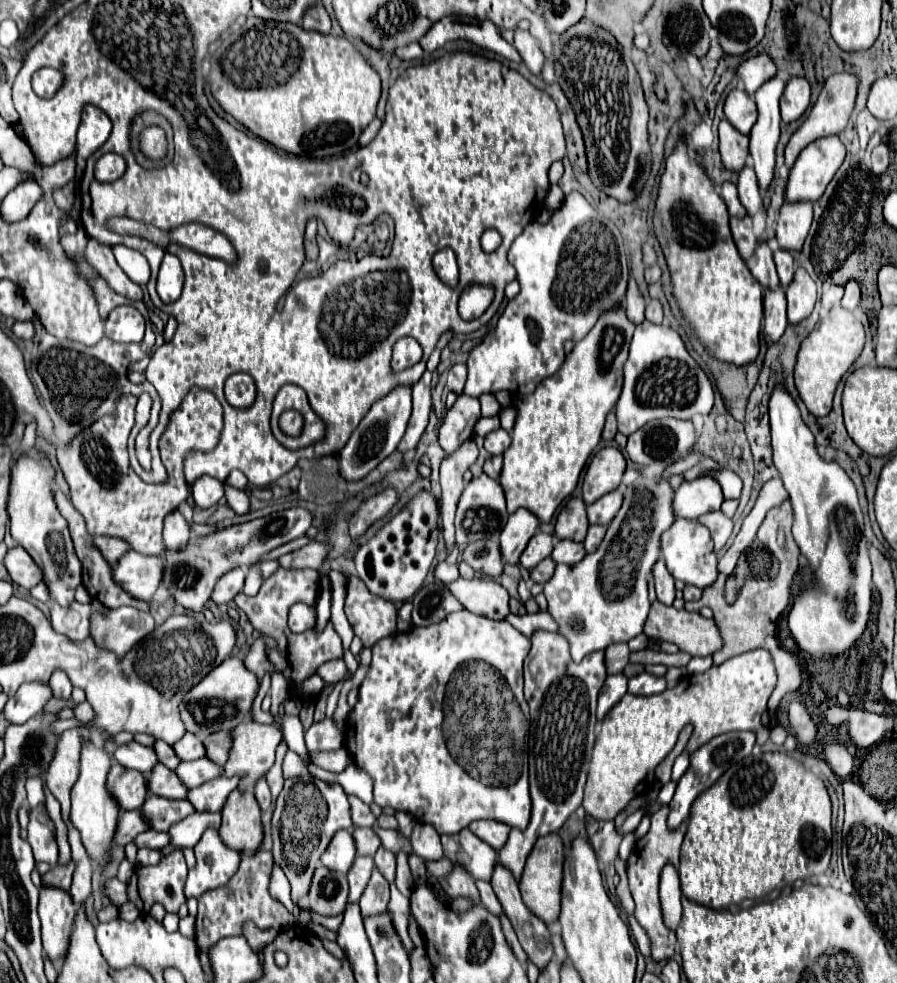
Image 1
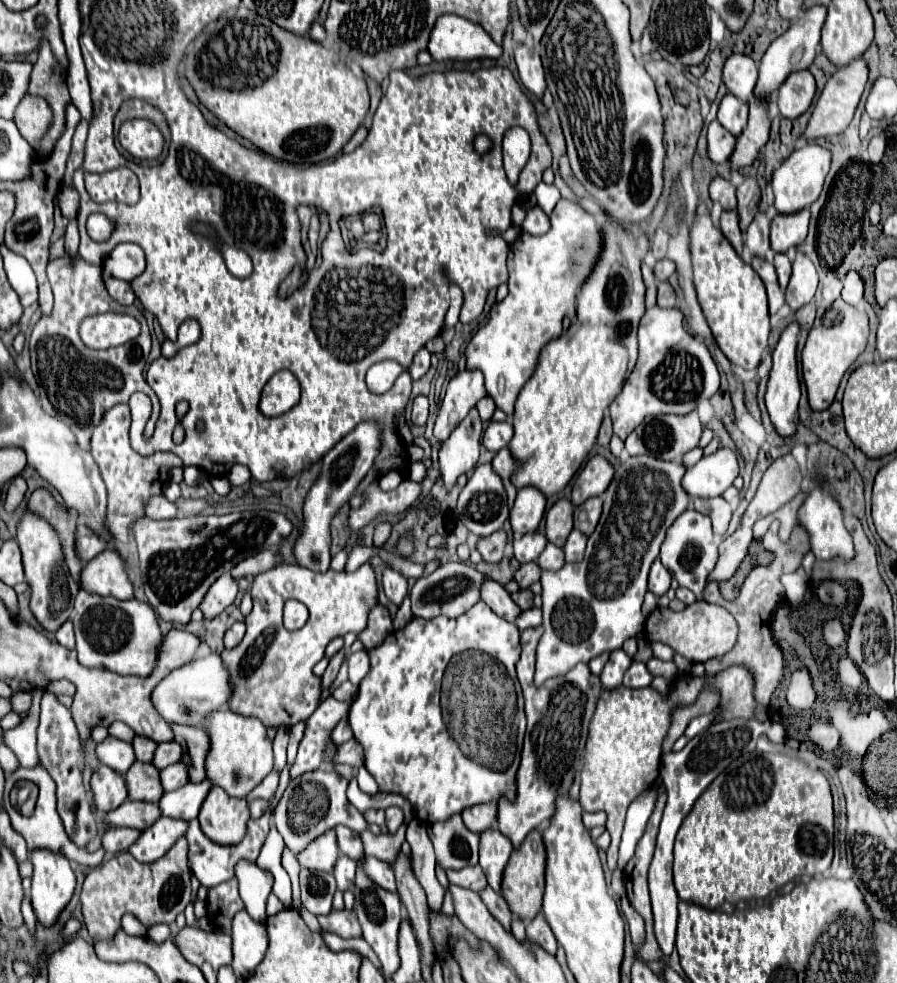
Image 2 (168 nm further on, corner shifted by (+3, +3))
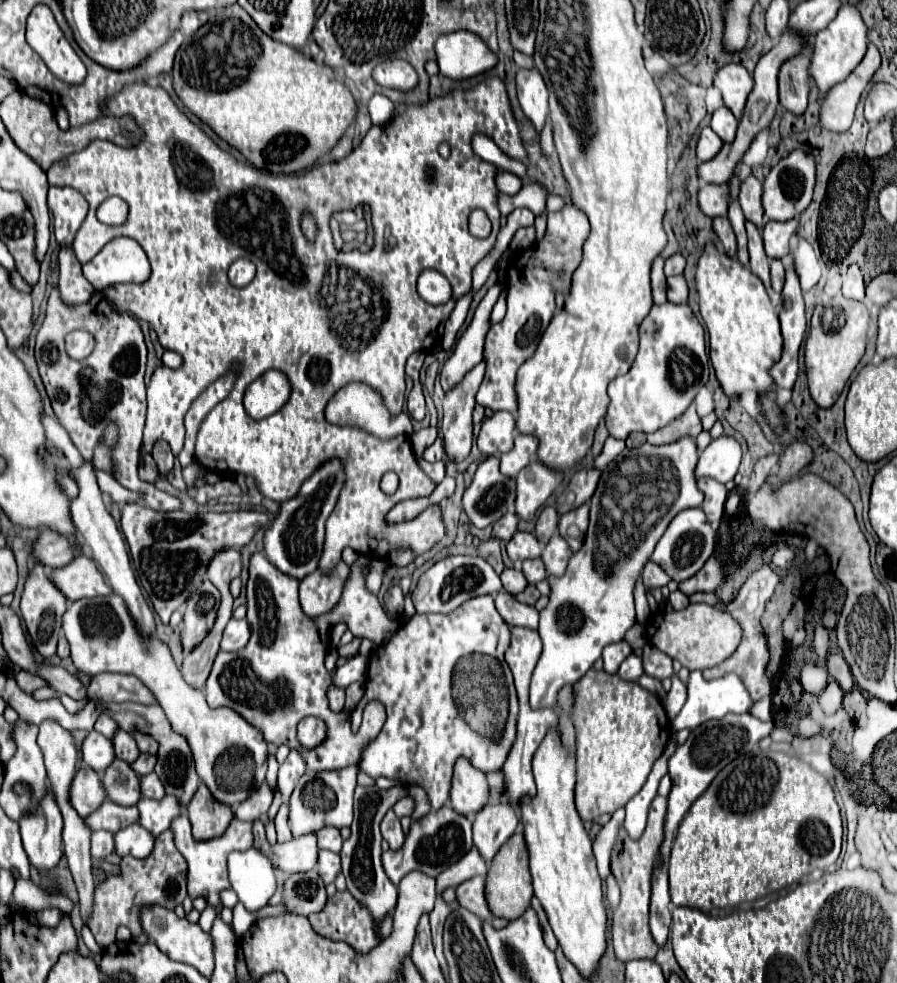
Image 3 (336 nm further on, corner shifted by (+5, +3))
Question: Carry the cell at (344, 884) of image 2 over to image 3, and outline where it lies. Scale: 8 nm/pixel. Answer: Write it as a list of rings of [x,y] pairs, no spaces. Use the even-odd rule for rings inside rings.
[[[320,851],[318,855],[318,863],[316,863],[316,871],[318,875],[322,877],[322,881],[328,885],[328,883],[334,883],[338,871],[342,869],[340,865],[340,855],[334,853],[334,851]]]

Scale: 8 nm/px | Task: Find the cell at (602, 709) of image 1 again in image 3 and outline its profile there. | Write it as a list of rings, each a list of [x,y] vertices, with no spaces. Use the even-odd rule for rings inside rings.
[[[618,641],[618,643],[612,643],[608,647],[604,647],[604,653],[602,653],[602,659],[604,659],[604,669],[608,673],[616,673],[620,663],[632,653],[630,645],[626,641]]]

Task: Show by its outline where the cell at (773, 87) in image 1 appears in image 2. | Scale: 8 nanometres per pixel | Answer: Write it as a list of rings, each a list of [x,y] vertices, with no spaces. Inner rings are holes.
[[[812,7],[806,13],[802,13],[796,21],[792,21],[790,29],[784,35],[780,35],[768,47],[768,51],[764,53],[762,63],[758,67],[760,69],[760,75],[758,75],[758,83],[754,87],[754,97],[756,99],[768,103],[778,93],[778,87],[784,83],[784,79],[790,73],[802,71],[802,69],[808,69],[810,67],[810,63],[816,57],[818,45],[820,45],[820,29],[824,25],[824,19],[826,19],[826,7]]]

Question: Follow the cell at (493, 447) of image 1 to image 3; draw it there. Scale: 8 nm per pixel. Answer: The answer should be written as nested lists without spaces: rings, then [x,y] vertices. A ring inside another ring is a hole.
[[[498,411],[492,417],[484,419],[482,429],[476,437],[478,449],[484,455],[502,455],[514,447],[516,419],[508,411]]]

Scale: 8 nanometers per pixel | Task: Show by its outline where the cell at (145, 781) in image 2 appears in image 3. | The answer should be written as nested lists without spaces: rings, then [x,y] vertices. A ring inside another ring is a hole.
[[[116,759],[106,767],[102,787],[108,799],[118,805],[136,805],[140,801],[140,777],[122,759]]]

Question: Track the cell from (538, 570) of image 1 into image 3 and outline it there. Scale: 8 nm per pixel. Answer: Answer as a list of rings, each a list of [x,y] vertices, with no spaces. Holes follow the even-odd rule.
[[[504,569],[500,573],[500,579],[502,579],[502,587],[510,593],[510,595],[516,595],[520,591],[524,591],[524,587],[528,585],[524,581],[524,575],[520,569]]]

